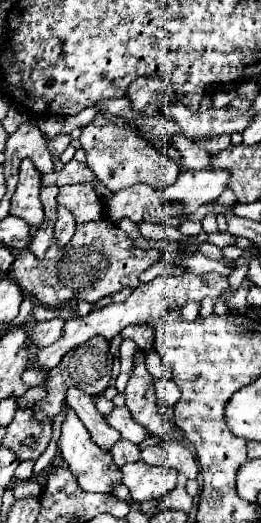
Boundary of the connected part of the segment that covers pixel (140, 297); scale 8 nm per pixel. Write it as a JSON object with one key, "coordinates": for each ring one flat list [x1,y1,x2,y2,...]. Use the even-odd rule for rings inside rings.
{"coordinates":[[163,275,157,277,149,283,139,285,125,303,111,303,105,305,99,311,91,311,87,317,83,319,67,319,65,327,63,327,63,335,57,343,53,343,51,347,43,347,39,349,39,353,33,357,33,367,39,369,53,369,59,365,59,361,63,359,63,355,67,351,71,351,73,347,85,343,87,339,91,339,93,335,101,335,105,339,113,339,117,333,121,333,123,327,127,325,135,325,135,323,147,323,151,319,157,319,163,315,163,307,165,311,173,311,173,309,181,309,185,303,189,301,201,301,205,297,219,297,225,291,225,277,219,279,207,279,207,277,195,277,195,275]]}

